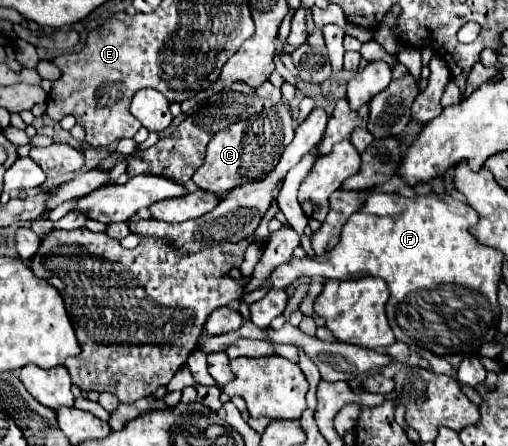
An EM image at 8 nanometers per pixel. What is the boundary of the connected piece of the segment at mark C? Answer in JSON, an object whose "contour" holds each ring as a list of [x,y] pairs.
{"contour":[[[284,113],[270,115],[266,117],[266,121],[262,119],[260,121],[248,121],[248,119],[238,121],[230,125],[228,129],[218,131],[210,139],[204,165],[198,167],[192,181],[200,189],[208,193],[216,193],[216,195],[222,195],[230,191],[232,187],[258,181],[278,165],[278,159],[284,147],[292,141],[292,137],[294,137],[294,125],[292,125],[292,119],[286,117]]]}

